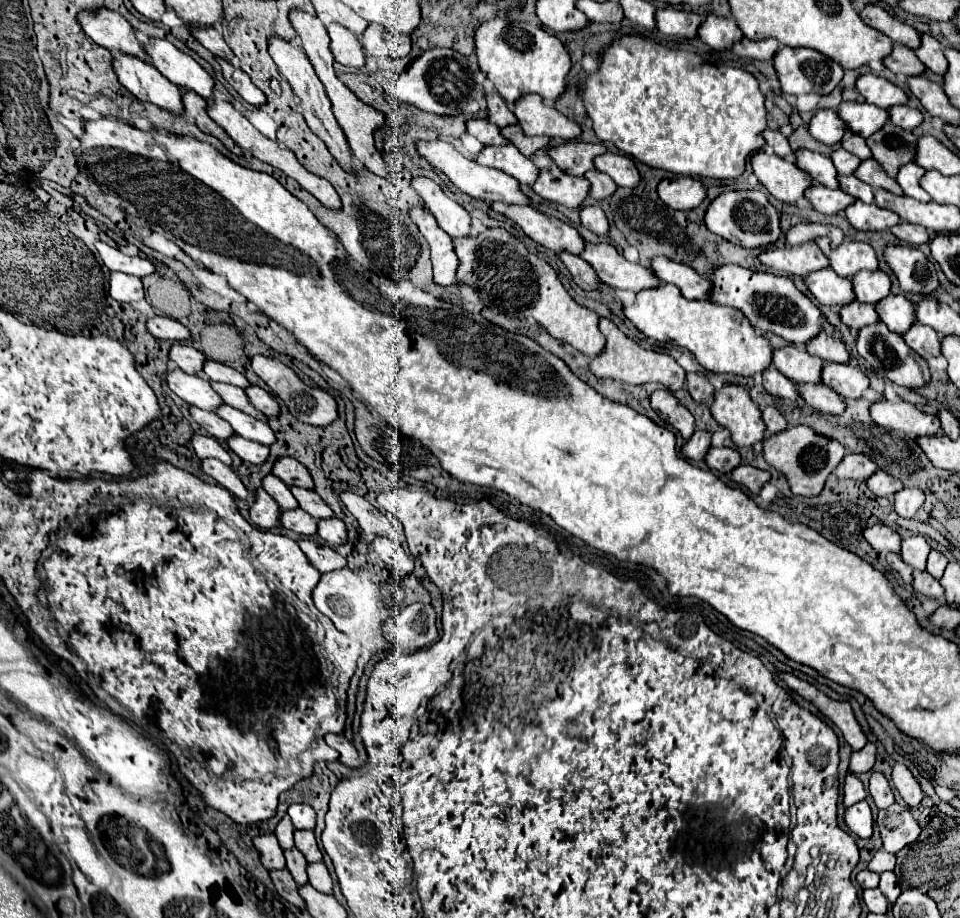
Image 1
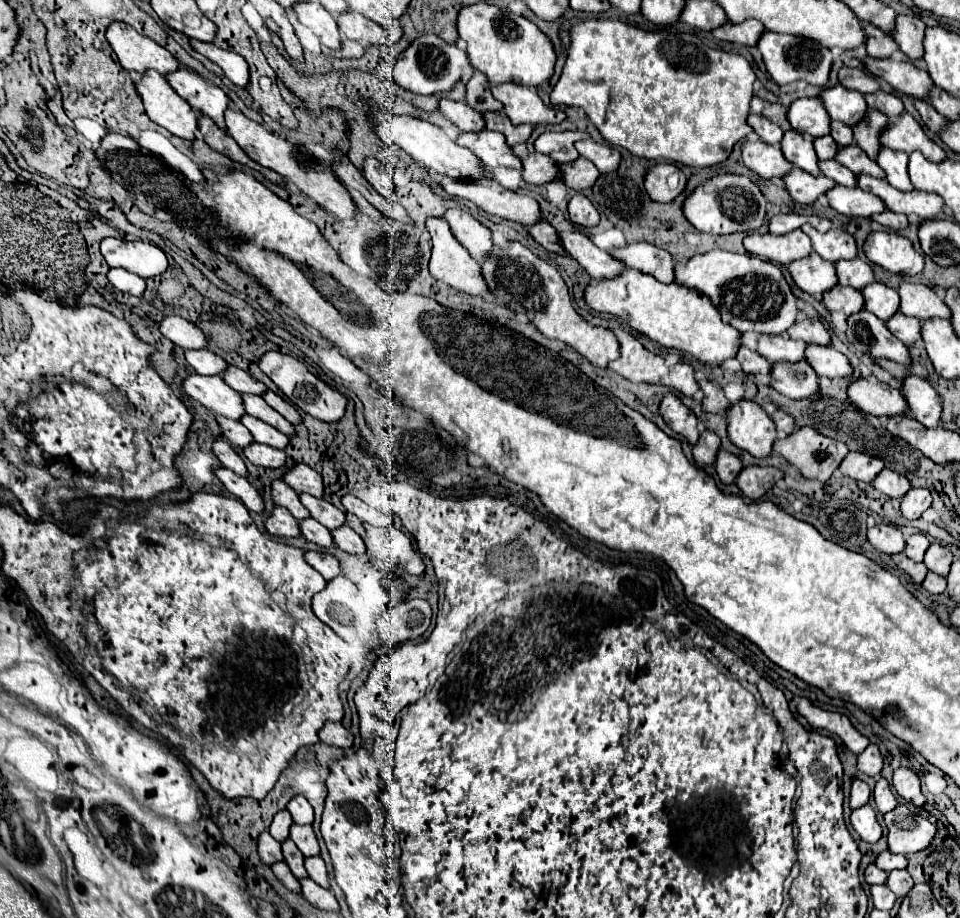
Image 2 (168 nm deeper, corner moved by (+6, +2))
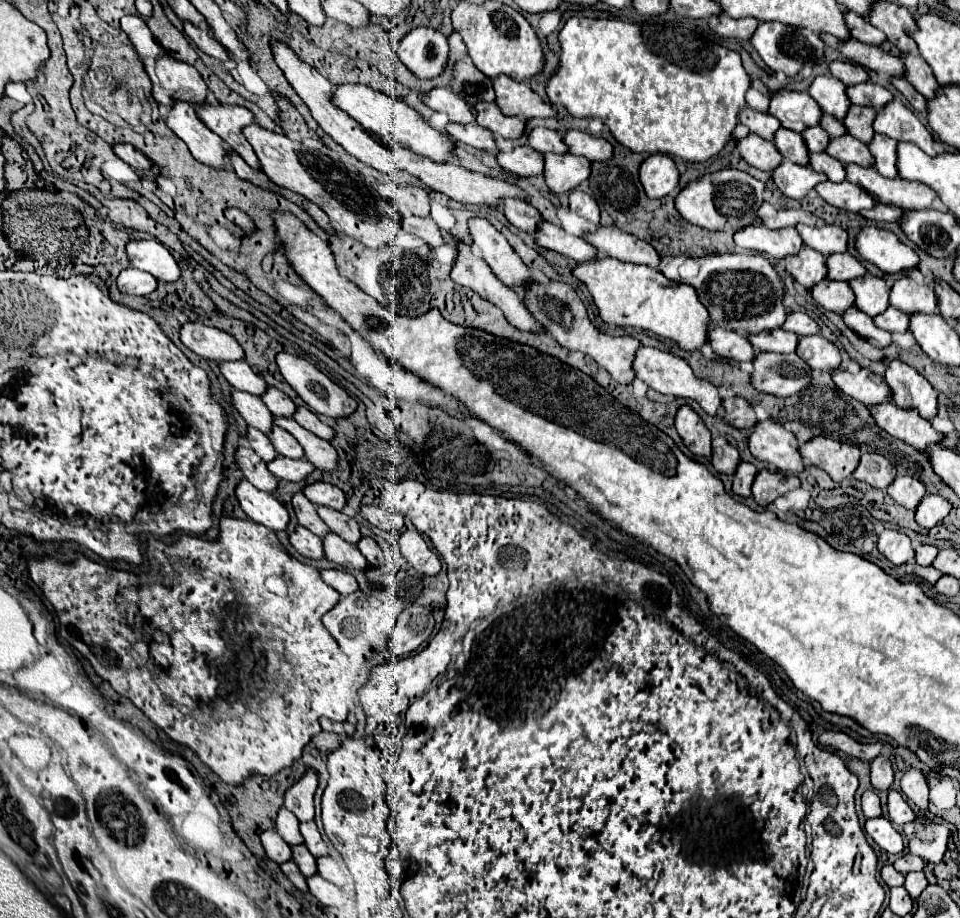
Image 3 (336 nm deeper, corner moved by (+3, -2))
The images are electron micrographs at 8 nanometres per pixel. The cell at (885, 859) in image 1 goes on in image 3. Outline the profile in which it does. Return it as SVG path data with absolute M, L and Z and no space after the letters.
M905 855L905 857L899 857L893 867L899 871L899 873L909 873L909 871L921 871L923 869L923 859L921 857L913 857L913 855Z

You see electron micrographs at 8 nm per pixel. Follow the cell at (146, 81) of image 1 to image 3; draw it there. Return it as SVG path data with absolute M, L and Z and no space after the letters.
M173 99L171 109L167 113L165 125L187 143L193 157L209 167L223 169L227 151L225 143L219 135L215 135L193 111L191 103Z

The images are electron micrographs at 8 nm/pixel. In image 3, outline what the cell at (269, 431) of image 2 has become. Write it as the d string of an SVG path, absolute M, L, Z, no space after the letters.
M273 427L267 433L267 437L279 455L291 457L291 459L303 459L303 449L297 443L297 439L293 439L293 435L289 435L287 431L281 431L281 427Z

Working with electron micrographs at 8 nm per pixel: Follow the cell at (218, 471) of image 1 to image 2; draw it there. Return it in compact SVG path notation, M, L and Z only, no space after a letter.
M224 467L216 469L214 473L216 473L216 477L224 483L224 487L228 489L228 493L232 493L236 499L240 499L250 511L254 511L254 513L262 513L262 511L264 511L264 499L262 499L262 495L248 483L248 479L240 477L240 475L236 475L234 471L224 469Z

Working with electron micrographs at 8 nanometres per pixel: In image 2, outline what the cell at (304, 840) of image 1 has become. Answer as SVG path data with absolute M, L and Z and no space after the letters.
M292 825L290 839L298 845L298 849L302 851L304 857L320 855L320 845L318 845L318 839L316 839L312 825Z

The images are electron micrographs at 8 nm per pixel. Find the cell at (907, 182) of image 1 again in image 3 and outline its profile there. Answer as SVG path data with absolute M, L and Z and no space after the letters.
M875 133L873 141L869 143L869 151L875 157L875 169L883 177L887 177L887 179L899 177L899 171L897 171L897 141L895 139Z

